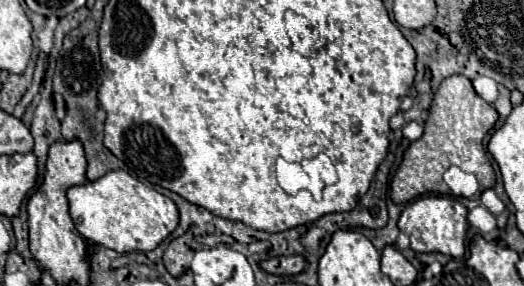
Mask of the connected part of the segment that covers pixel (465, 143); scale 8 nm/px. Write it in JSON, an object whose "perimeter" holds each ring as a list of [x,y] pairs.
{"perimeter":[[[459,74],[445,78],[435,92],[423,136],[409,146],[399,170],[391,180],[391,200],[395,204],[407,204],[427,192],[449,194],[449,186],[443,182],[443,174],[449,166],[459,166],[461,170],[475,174],[479,180],[479,192],[493,188],[497,176],[491,160],[487,158],[483,140],[495,126],[497,118],[497,110],[473,90],[469,78]]]}

